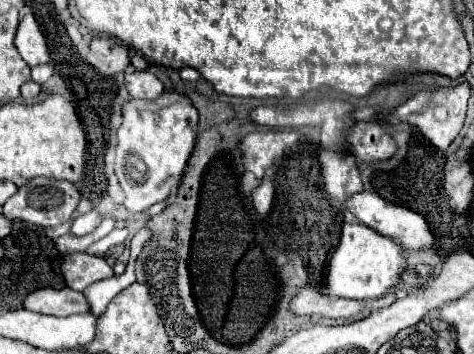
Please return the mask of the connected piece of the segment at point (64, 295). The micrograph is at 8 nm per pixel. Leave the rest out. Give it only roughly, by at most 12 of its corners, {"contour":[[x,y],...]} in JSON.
{"contour":[[39,288],[23,306],[51,316],[91,312],[83,292]]}

